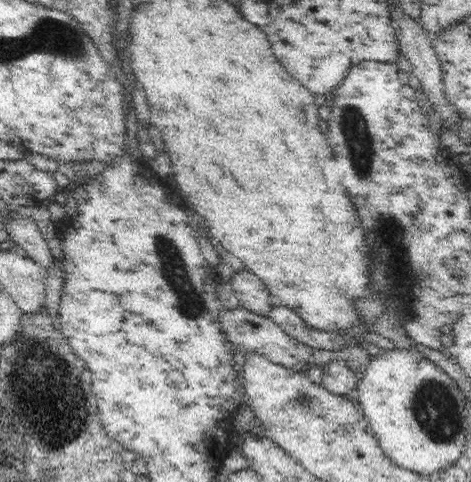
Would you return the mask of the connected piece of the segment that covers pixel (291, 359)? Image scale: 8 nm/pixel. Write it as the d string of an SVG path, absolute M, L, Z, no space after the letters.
M238 307L231 312L226 311L223 321L224 329L229 334L231 340L245 352L254 351L265 355L268 360L298 374L299 371L306 370L310 373L309 367L314 367L314 349L298 339L286 334L271 318L254 315L250 310Z

